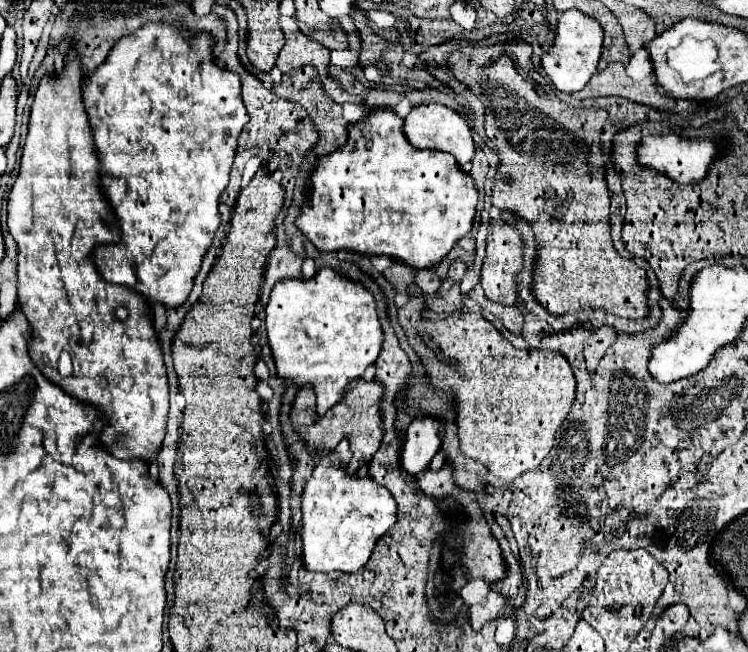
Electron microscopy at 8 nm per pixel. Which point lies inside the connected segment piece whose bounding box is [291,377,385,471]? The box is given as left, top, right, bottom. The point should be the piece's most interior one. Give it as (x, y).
(357, 416)

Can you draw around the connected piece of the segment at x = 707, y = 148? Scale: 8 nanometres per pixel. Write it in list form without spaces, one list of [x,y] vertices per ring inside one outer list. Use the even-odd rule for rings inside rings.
[[[665,135],[665,137],[645,137],[641,147],[637,149],[639,163],[645,167],[653,167],[677,183],[699,183],[711,161],[715,161],[721,153],[721,147],[713,141],[691,141],[691,139],[681,139],[677,135]]]

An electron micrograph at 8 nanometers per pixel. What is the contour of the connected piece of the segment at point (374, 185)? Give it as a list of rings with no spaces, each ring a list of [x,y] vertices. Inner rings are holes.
[[[381,109],[379,113],[371,113],[365,125],[349,127],[347,145],[317,161],[315,173],[311,175],[309,207],[303,207],[297,217],[297,227],[319,251],[355,249],[357,253],[389,255],[411,267],[429,269],[473,229],[477,201],[479,191],[475,179],[461,171],[453,155],[421,151],[409,145],[403,133],[403,119],[389,109]]]

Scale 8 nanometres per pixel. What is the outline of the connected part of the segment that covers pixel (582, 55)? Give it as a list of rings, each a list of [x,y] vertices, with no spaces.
[[[569,9],[559,15],[557,23],[557,39],[553,47],[543,55],[541,63],[549,79],[559,91],[565,93],[575,93],[581,91],[587,81],[591,79],[593,73],[597,73],[597,65],[601,59],[601,49],[603,49],[603,29],[597,23],[595,17],[585,15],[579,9]]]

